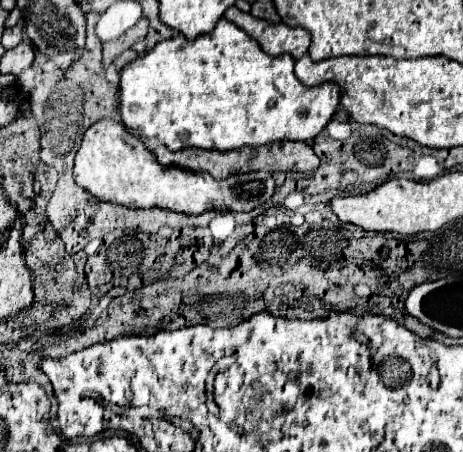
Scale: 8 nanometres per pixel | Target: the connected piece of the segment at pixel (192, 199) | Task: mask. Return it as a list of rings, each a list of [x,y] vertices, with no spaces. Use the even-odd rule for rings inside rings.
[[[100,120],[86,130],[74,160],[74,180],[80,188],[86,188],[92,196],[104,202],[128,208],[164,208],[188,216],[206,212],[206,204],[210,210],[228,208],[232,212],[250,212],[268,204],[276,190],[276,182],[268,172],[236,174],[216,182],[208,174],[194,174],[174,166],[164,168],[158,164],[154,152],[150,152],[140,138],[132,136],[116,120]]]

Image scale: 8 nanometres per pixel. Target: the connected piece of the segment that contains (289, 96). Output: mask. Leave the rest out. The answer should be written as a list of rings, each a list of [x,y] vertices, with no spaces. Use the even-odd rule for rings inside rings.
[[[224,18],[218,20],[216,28],[210,34],[196,36],[194,40],[186,40],[184,36],[174,36],[170,40],[162,40],[152,50],[138,56],[136,60],[132,60],[130,64],[126,64],[120,70],[120,116],[122,116],[124,126],[132,134],[146,136],[146,138],[158,138],[172,152],[184,150],[184,148],[204,148],[204,150],[224,152],[224,150],[238,150],[238,148],[256,148],[256,146],[262,146],[268,142],[280,142],[280,140],[312,140],[312,138],[316,138],[316,134],[328,124],[328,120],[336,112],[338,98],[340,98],[340,88],[336,88],[336,84],[324,82],[318,86],[304,86],[294,76],[294,58],[292,56],[282,54],[282,56],[272,58],[272,56],[264,54],[256,40],[252,40],[246,32],[242,32],[240,28],[236,28],[232,22],[228,22]]]

